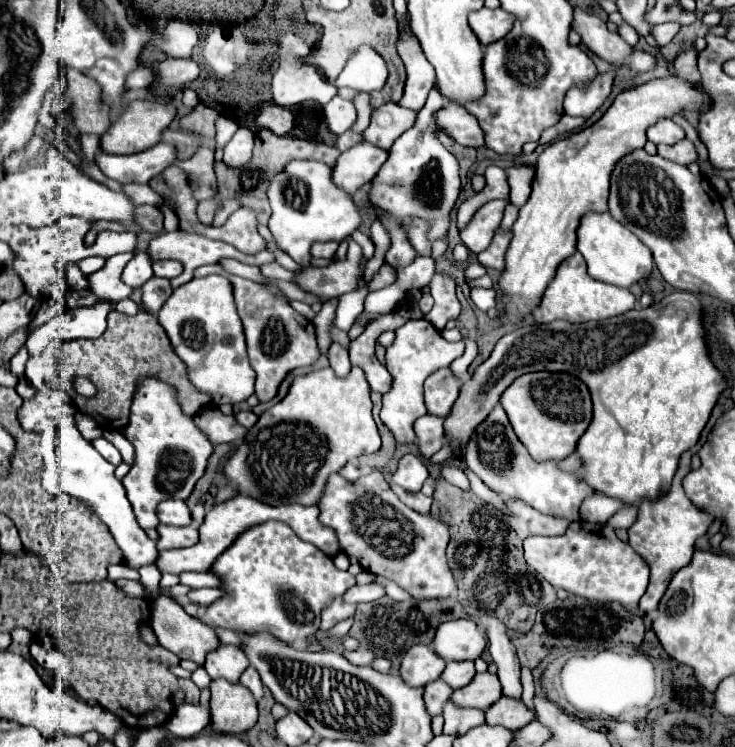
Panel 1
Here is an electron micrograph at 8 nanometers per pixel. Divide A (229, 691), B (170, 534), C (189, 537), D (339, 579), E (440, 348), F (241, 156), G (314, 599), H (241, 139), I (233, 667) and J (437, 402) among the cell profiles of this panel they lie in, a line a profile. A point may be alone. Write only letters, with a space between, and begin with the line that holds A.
A
B C
D G
E
F H
I
J

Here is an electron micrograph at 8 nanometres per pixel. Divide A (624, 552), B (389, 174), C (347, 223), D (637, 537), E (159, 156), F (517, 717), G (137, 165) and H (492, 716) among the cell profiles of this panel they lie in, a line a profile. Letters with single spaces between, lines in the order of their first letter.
A
B
C
D
E G
F H

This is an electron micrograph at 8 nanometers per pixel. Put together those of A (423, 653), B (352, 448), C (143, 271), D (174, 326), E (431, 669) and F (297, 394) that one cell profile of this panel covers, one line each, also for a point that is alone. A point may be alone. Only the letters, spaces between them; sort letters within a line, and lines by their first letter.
A E
B F
C
D

